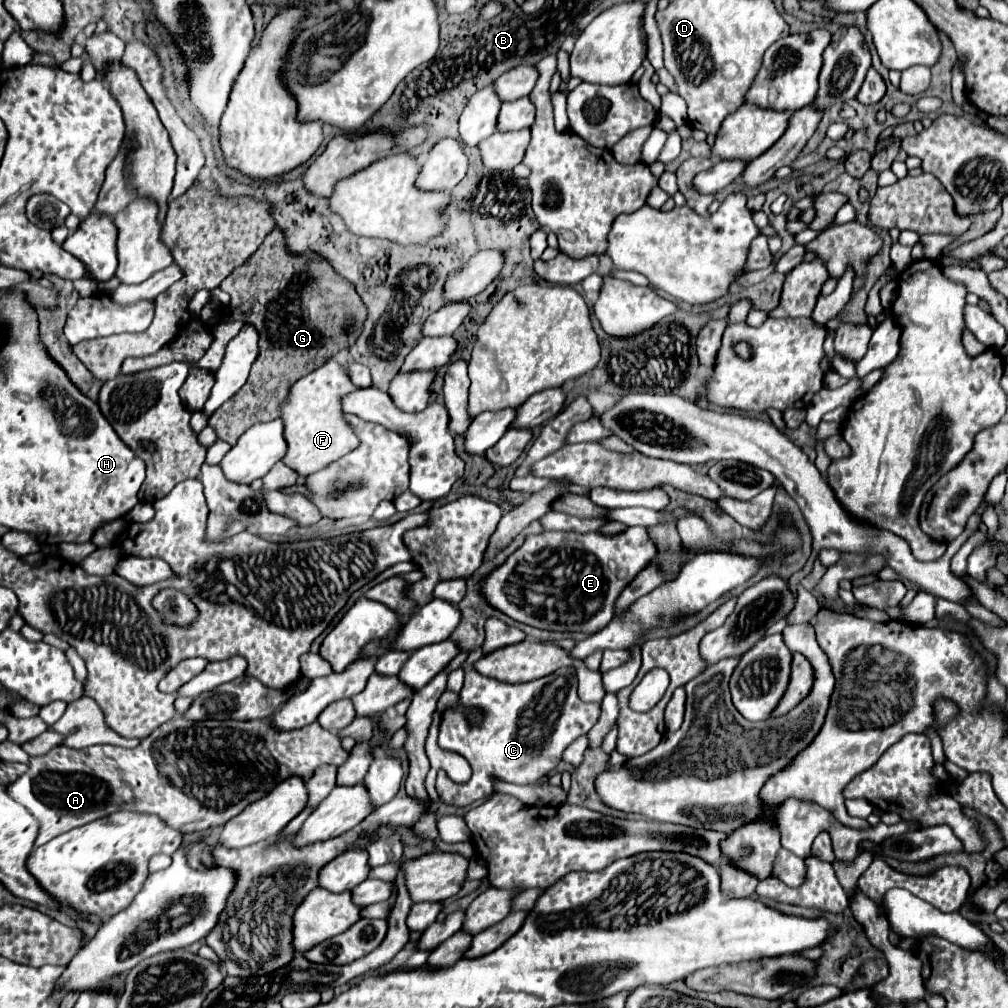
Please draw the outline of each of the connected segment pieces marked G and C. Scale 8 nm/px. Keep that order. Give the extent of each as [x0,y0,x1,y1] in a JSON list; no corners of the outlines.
[[212,230,366,446],[436,668,600,806]]

